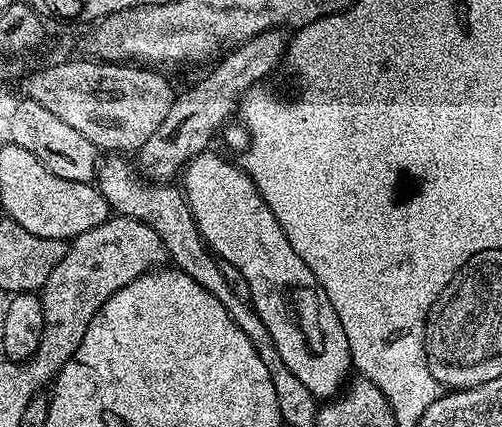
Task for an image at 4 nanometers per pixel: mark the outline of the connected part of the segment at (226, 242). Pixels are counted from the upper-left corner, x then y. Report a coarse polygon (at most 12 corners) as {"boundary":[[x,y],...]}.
{"boundary":[[238,163],[181,188],[207,247],[249,282],[285,365],[320,401],[353,365],[313,270]]}

